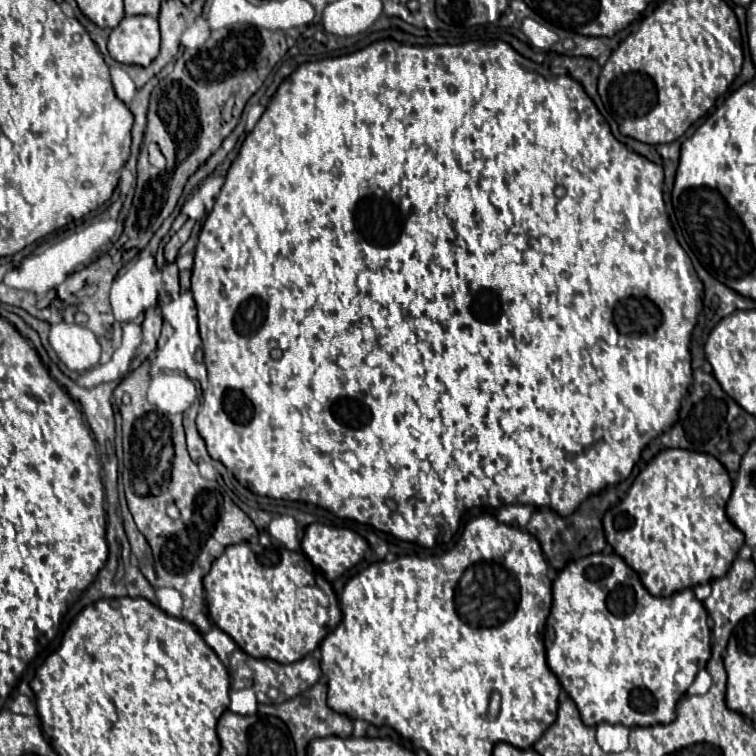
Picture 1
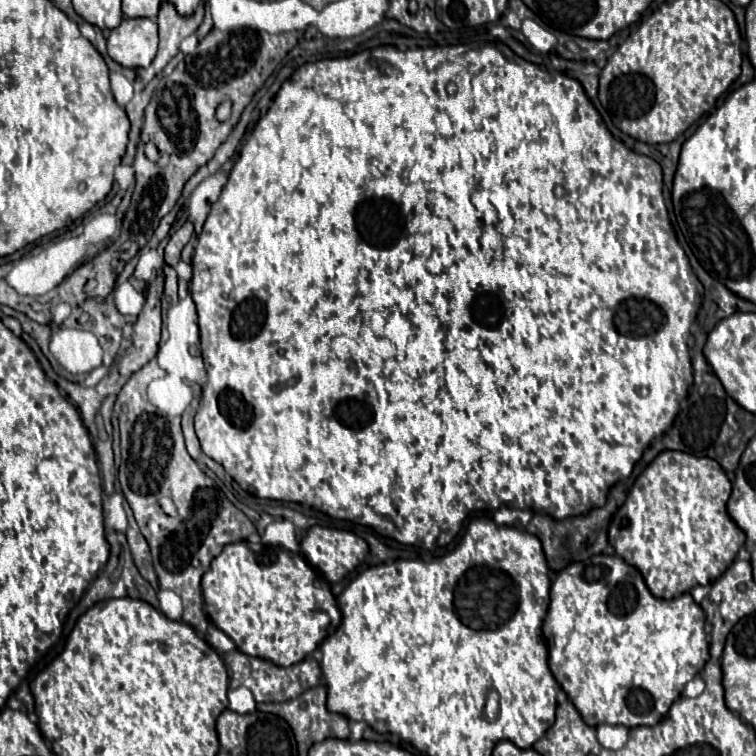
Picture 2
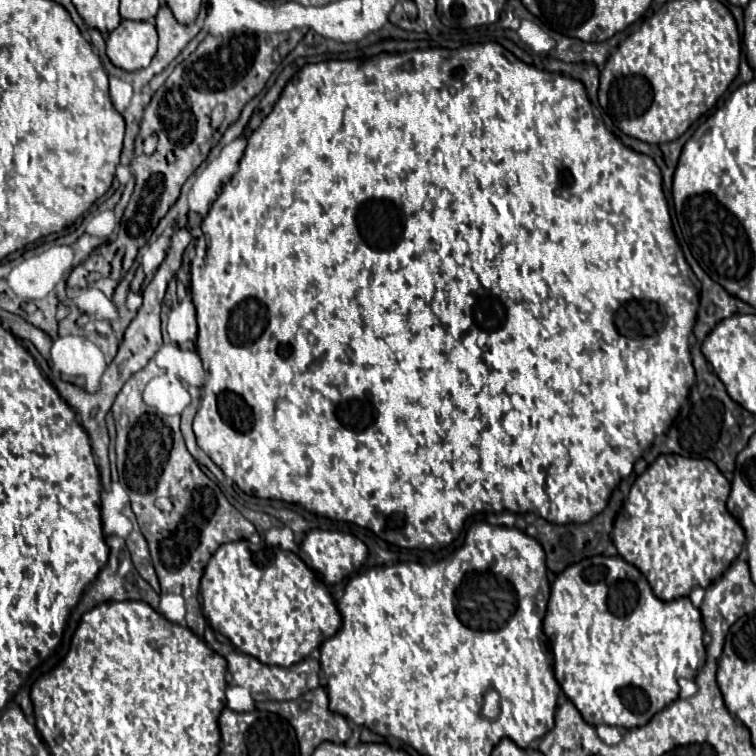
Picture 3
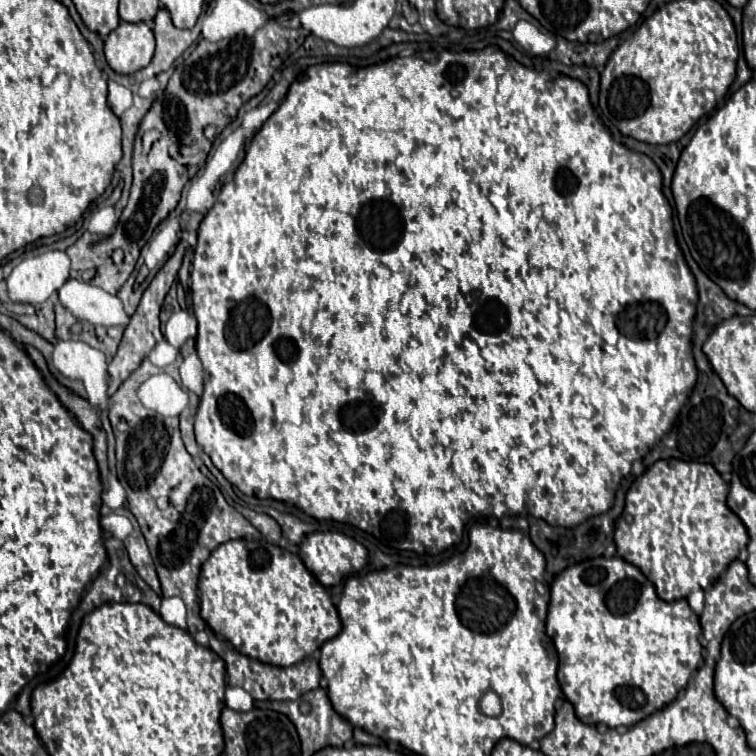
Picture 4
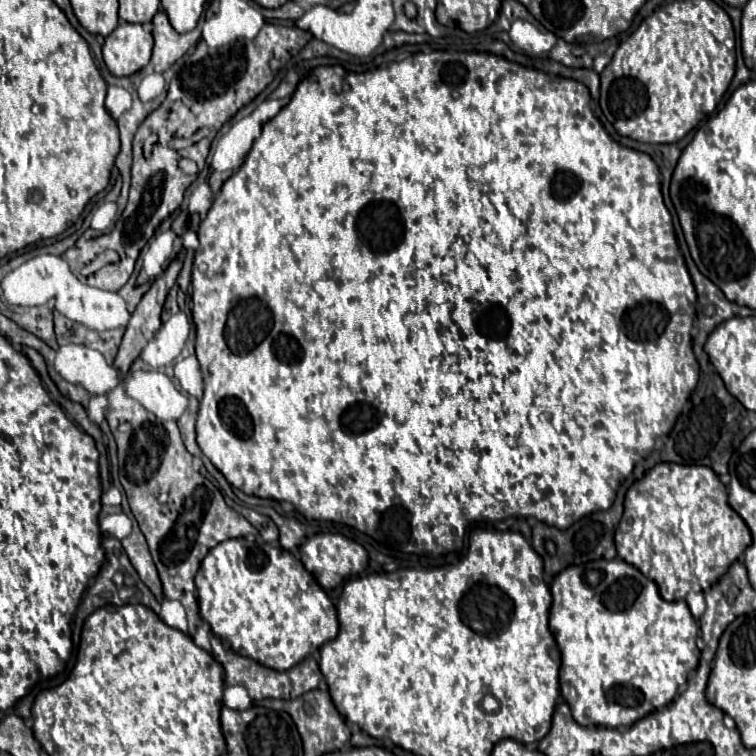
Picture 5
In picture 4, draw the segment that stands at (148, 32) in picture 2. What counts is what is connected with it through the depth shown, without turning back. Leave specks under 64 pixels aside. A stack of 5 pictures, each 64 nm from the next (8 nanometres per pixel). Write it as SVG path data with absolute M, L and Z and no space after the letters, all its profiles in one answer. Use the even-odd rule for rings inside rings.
M120 22L120 26L106 38L104 54L112 70L132 74L150 64L154 46L154 32L146 22Z

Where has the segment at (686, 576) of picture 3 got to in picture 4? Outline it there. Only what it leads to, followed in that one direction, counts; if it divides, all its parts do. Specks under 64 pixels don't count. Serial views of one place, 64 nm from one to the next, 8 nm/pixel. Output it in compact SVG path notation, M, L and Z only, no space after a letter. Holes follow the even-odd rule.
M684 460L654 462L640 478L634 480L626 494L626 506L614 530L618 556L640 568L644 576L648 576L648 580L656 586L656 592L662 600L670 602L686 598L696 584L704 588L704 584L718 580L718 576L732 560L738 558L738 552L748 544L748 532L742 520L726 506L726 496L728 484L712 464Z

